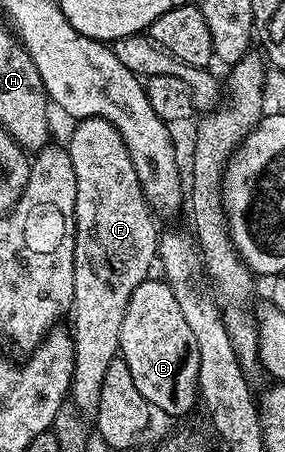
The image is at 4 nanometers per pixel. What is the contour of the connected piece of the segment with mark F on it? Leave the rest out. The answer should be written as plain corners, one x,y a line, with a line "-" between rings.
83,118
70,134
68,149
72,169
76,172
76,216
74,217
74,379
70,384
69,397
79,411
97,411
100,404
100,384
104,384
104,371
114,358
119,357
118,337
120,324
124,324
124,312
132,292
141,282
151,277
158,257
160,229
154,223
155,211
144,196
132,156
112,124
103,118

